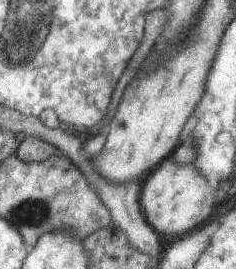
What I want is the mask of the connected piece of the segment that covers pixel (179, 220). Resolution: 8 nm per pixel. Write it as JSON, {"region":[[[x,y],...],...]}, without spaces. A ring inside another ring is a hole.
{"region":[[[169,156],[143,178],[141,185],[141,208],[144,210],[147,222],[161,236],[178,238],[209,220],[217,187],[208,183],[193,163],[180,165]]]}

